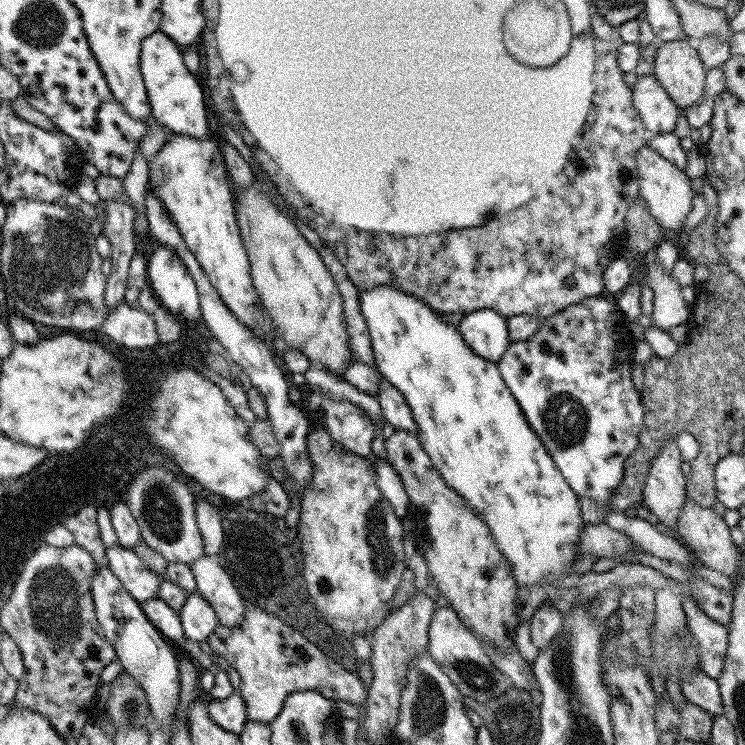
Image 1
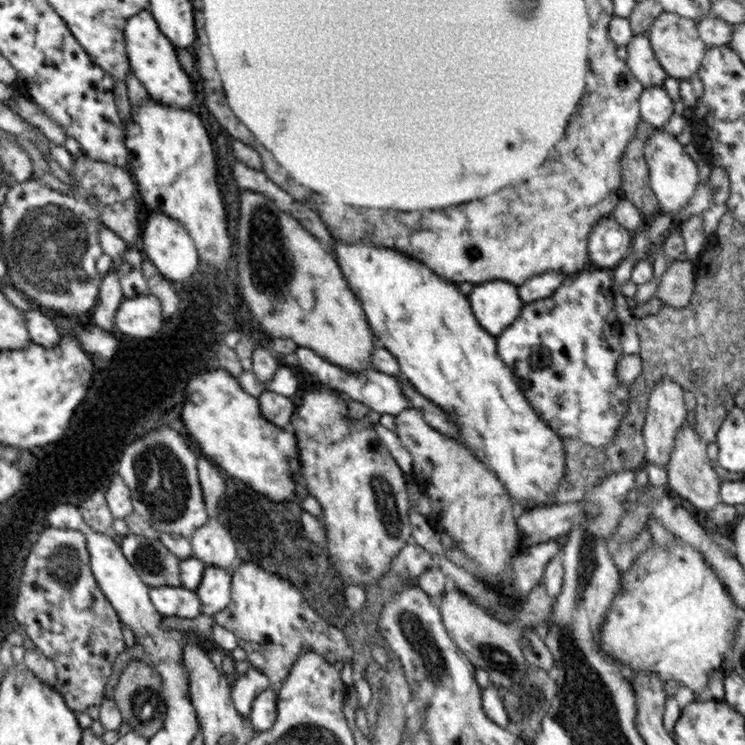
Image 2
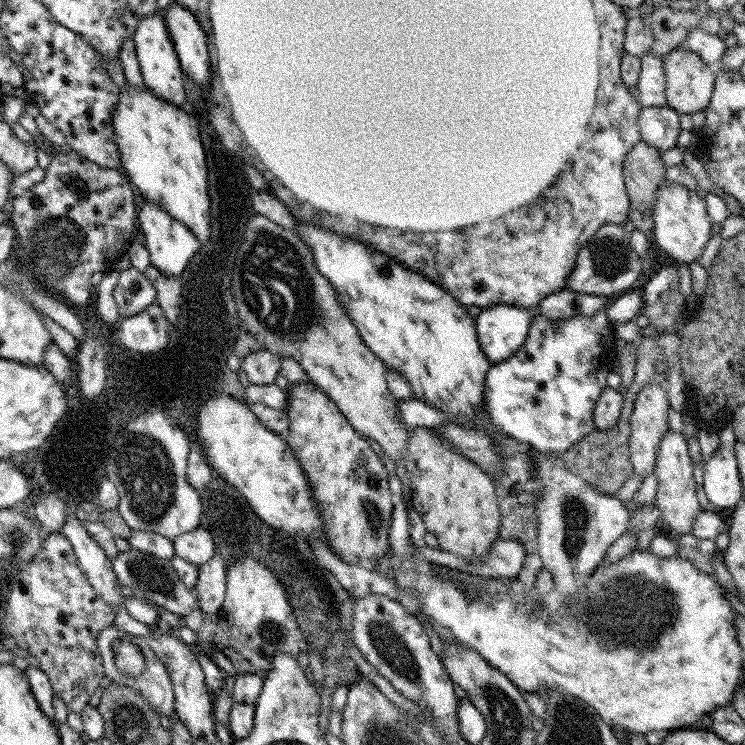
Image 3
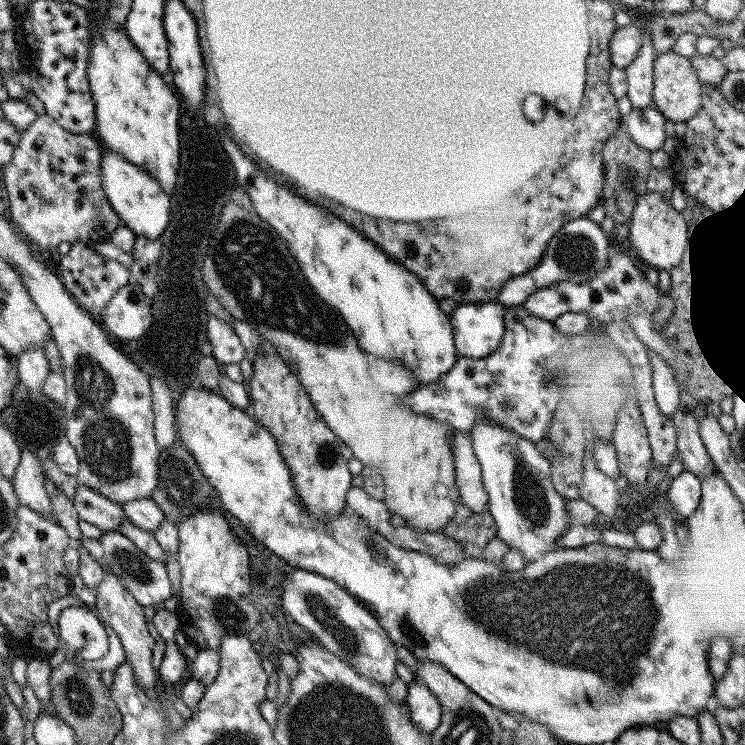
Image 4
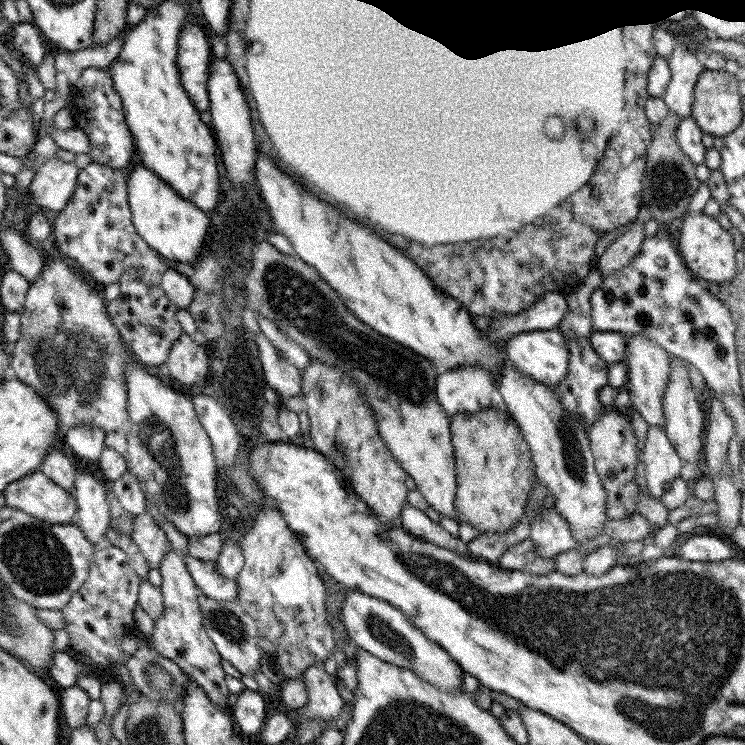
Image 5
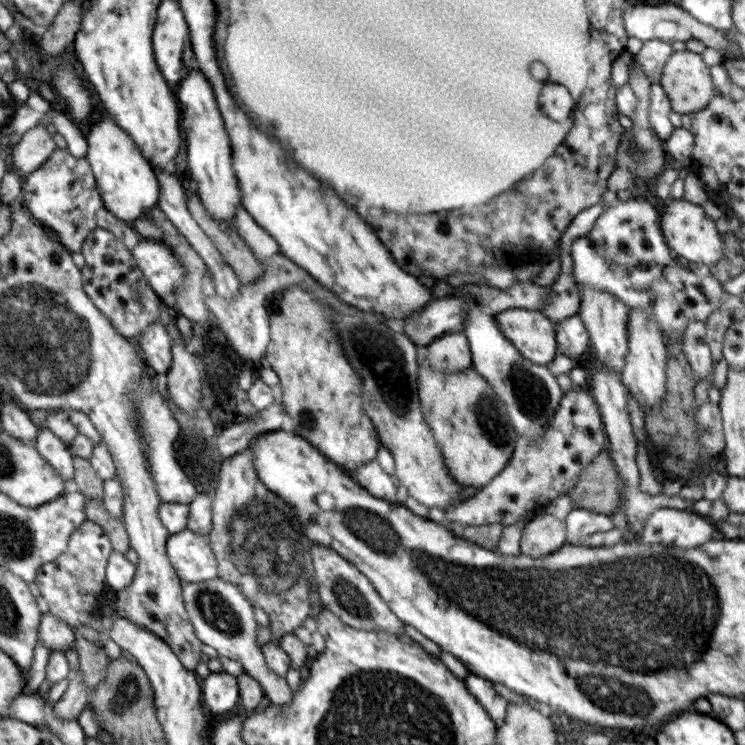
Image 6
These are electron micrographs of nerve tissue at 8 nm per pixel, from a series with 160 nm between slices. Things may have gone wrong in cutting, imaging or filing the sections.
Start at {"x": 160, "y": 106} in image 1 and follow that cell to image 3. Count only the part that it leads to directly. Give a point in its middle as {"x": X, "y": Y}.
{"x": 163, "y": 74}

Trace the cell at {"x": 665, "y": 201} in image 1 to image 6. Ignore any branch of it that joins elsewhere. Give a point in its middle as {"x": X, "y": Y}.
{"x": 692, "y": 235}

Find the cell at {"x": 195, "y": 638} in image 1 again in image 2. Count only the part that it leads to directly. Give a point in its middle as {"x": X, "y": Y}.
{"x": 215, "y": 589}

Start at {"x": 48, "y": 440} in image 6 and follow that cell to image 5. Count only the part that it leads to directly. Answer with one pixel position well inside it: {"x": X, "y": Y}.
{"x": 91, "y": 498}

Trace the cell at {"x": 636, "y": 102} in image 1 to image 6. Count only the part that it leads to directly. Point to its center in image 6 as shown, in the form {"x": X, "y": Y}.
{"x": 652, "y": 60}

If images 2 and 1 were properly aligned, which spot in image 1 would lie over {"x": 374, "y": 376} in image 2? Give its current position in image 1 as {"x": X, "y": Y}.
{"x": 371, "y": 398}

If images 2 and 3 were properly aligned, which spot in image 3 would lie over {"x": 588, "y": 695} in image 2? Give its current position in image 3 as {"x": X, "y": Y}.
{"x": 574, "y": 724}

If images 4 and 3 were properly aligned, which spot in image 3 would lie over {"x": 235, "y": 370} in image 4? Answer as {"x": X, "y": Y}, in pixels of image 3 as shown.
{"x": 265, "y": 386}

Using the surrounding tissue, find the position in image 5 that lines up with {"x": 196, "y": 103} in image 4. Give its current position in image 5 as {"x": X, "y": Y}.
{"x": 239, "y": 144}

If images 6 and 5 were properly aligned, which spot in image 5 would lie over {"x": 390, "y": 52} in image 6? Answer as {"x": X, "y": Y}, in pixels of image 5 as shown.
{"x": 417, "y": 74}

